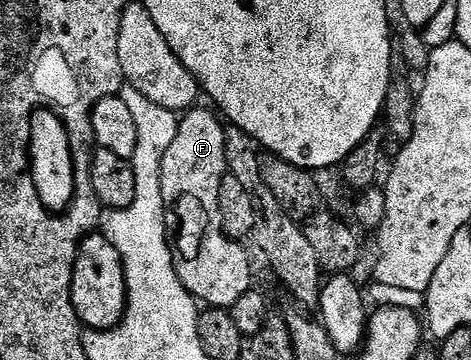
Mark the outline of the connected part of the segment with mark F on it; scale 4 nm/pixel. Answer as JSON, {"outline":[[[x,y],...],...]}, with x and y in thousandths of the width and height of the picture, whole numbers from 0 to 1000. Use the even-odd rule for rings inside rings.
{"outline":[[[410,297],[380,328],[369,397],[344,447],[344,542],[369,614],[369,692],[378,706],[384,781],[420,839],[484,858],[537,800],[535,725],[507,667],[476,642],[463,564],[471,497],[486,478],[480,431],[482,364],[456,300]]]}

